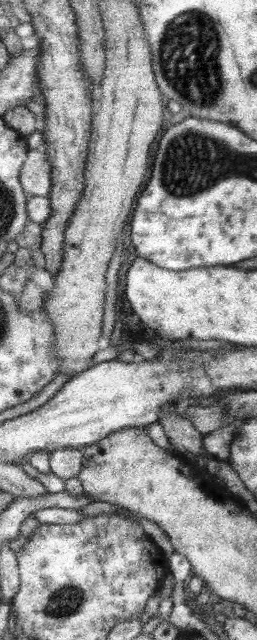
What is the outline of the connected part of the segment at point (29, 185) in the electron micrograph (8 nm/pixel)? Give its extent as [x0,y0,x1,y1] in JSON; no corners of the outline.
[21,144,52,197]

